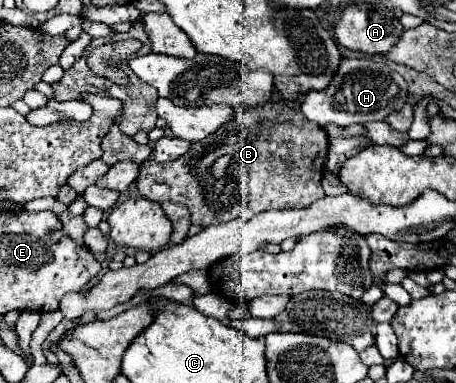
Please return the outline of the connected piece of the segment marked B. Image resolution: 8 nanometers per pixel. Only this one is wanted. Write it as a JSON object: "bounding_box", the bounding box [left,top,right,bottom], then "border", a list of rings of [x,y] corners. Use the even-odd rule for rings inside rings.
{"bounding_box":[136,101,328,227],"border":[[[268,101],[260,107],[238,109],[232,123],[218,129],[218,133],[206,137],[202,143],[194,143],[186,155],[172,163],[156,163],[154,159],[144,161],[136,183],[142,197],[156,203],[182,203],[190,209],[194,225],[210,227],[232,219],[250,219],[270,209],[308,207],[316,199],[324,197],[320,181],[326,155],[328,135],[322,127],[308,123],[308,119],[304,119],[304,113],[296,107],[290,107],[288,103]]]}

